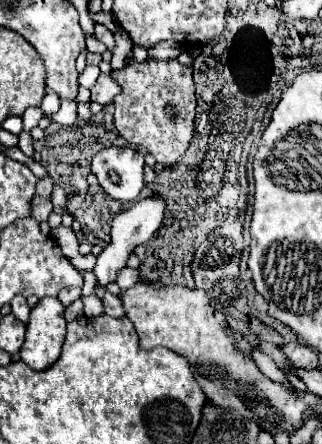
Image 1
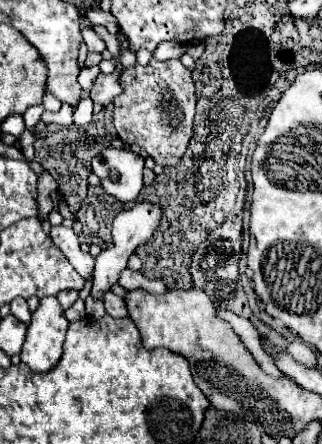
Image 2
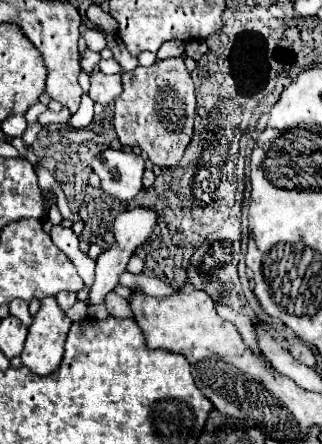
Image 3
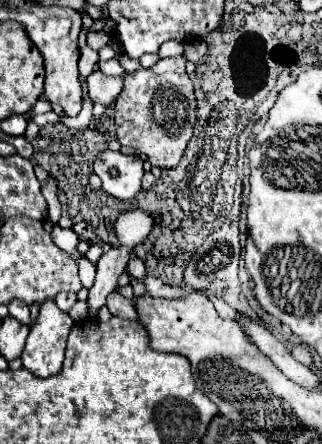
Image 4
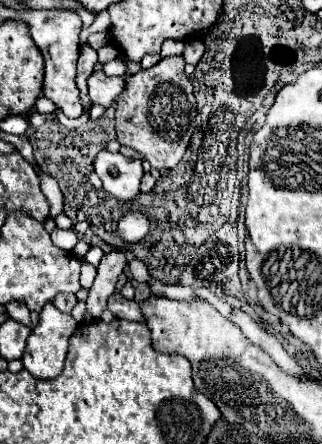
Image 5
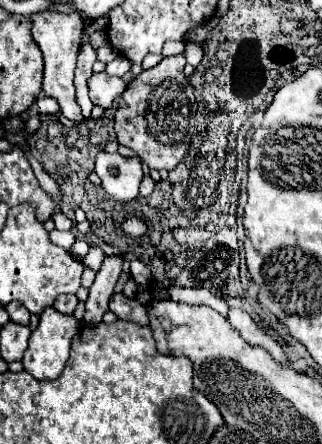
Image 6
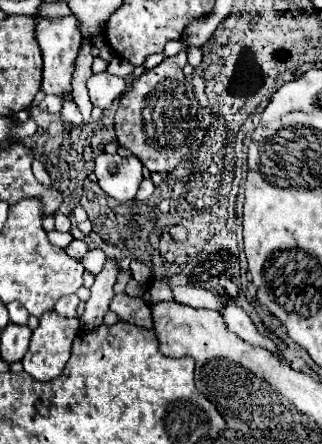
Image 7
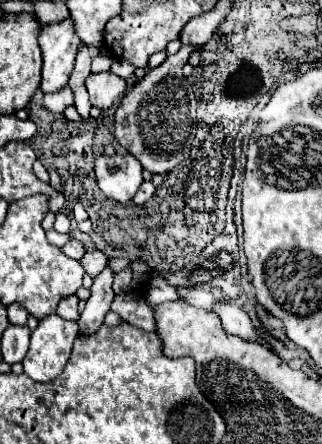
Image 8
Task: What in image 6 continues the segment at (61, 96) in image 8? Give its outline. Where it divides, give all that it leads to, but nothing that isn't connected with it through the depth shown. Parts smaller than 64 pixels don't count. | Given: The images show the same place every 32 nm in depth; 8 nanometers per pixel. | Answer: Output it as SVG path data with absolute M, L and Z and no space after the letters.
M50 96L38 100L36 106L38 106L38 110L44 112L44 114L58 114L58 112L60 112L60 104L56 104L56 100L52 100Z

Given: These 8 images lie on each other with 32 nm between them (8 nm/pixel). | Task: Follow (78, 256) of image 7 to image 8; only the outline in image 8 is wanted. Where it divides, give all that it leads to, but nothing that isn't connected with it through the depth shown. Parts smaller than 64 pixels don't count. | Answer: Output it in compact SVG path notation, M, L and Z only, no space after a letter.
M70 240L68 244L62 246L62 252L64 252L66 256L74 258L74 260L80 260L80 258L84 256L84 246L82 246L82 242L78 242L78 240Z

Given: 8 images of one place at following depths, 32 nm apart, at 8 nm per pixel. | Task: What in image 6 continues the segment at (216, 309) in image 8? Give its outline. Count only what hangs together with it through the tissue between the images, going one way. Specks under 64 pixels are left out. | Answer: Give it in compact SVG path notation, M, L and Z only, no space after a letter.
M230 308L226 318L228 318L228 322L232 324L232 328L236 328L236 332L240 332L240 336L242 336L248 344L256 344L256 346L268 350L268 352L272 354L272 358L276 358L280 364L290 366L290 362L288 362L286 354L284 354L282 346L280 346L272 336L268 336L266 332L262 332L262 330L254 324L254 320L250 318L250 314L246 314L246 312L240 310L240 308Z

